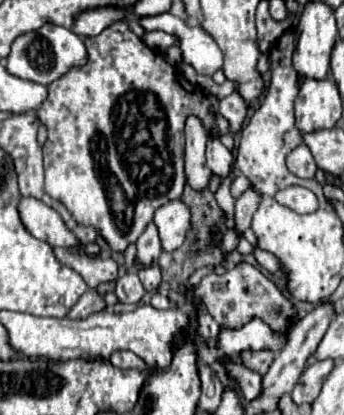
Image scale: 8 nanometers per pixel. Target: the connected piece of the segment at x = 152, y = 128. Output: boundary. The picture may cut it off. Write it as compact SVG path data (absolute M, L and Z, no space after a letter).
M116 22L112 26L108 26L102 34L94 36L94 38L84 38L84 44L88 48L88 62L82 66L82 68L72 68L66 76L58 78L54 84L48 86L48 98L46 102L40 106L38 110L38 118L40 122L48 128L48 140L44 144L44 172L46 172L46 192L60 200L68 210L70 214L74 216L74 220L78 224L92 224L100 230L100 236L106 240L106 244L110 248L114 248L116 252L124 252L128 244L136 242L136 238L144 232L146 224L152 220L154 216L154 210L160 208L162 204L166 204L168 200L174 200L174 198L180 198L182 196L182 190L184 190L184 122L188 116L196 116L202 120L204 128L208 130L210 136L218 138L226 132L230 132L230 126L228 126L228 120L222 118L222 114L218 112L218 104L220 100L214 96L214 94L208 94L206 90L202 90L200 86L192 86L184 76L180 78L180 72L166 62L164 54L158 52L158 50L152 50L148 48L130 28L126 22Z

